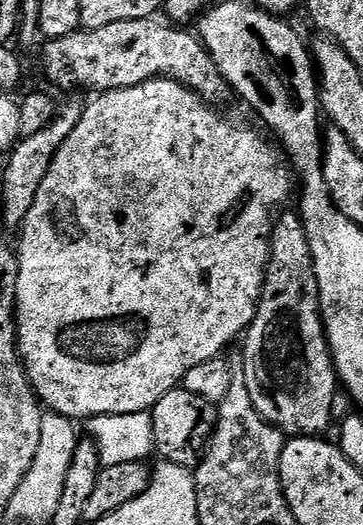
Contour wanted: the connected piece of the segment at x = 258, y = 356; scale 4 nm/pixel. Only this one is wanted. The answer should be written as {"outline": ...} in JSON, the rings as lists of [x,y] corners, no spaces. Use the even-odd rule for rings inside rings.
{"outline":[[[281,213],[272,224],[268,270],[264,274],[264,291],[260,293],[260,303],[256,305],[254,320],[248,326],[242,338],[242,343],[244,342],[244,371],[242,371],[242,377],[246,388],[250,392],[250,400],[254,400],[254,408],[272,426],[283,430],[285,435],[288,436],[320,436],[325,433],[323,430],[332,422],[332,405],[336,402],[336,386],[338,390],[336,365],[332,359],[332,349],[328,343],[328,333],[324,327],[324,317],[320,311],[320,289],[314,272],[314,256],[310,252],[310,240],[306,240],[304,222],[300,219],[299,213],[283,214]]]}

